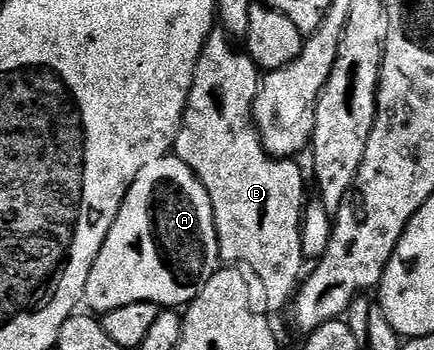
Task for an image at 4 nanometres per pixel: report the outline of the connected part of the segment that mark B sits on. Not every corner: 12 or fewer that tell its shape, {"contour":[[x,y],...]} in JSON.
{"contour":[[215,28],[173,152],[212,199],[223,262],[266,305],[303,280],[294,159],[254,125],[260,70]]}

